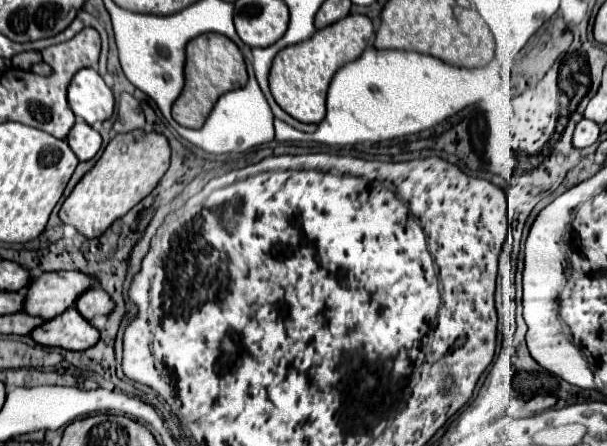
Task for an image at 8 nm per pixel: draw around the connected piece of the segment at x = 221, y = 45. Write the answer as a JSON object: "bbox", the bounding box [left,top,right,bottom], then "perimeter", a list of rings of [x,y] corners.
{"bbox":[172,33,248,129],"perimeter":[[[206,33],[192,39],[186,47],[186,85],[182,95],[176,99],[172,107],[174,121],[178,121],[182,127],[200,129],[206,117],[210,115],[212,107],[216,105],[218,97],[238,87],[244,87],[246,81],[248,81],[246,63],[234,41],[230,41],[226,35],[220,33]]]}

